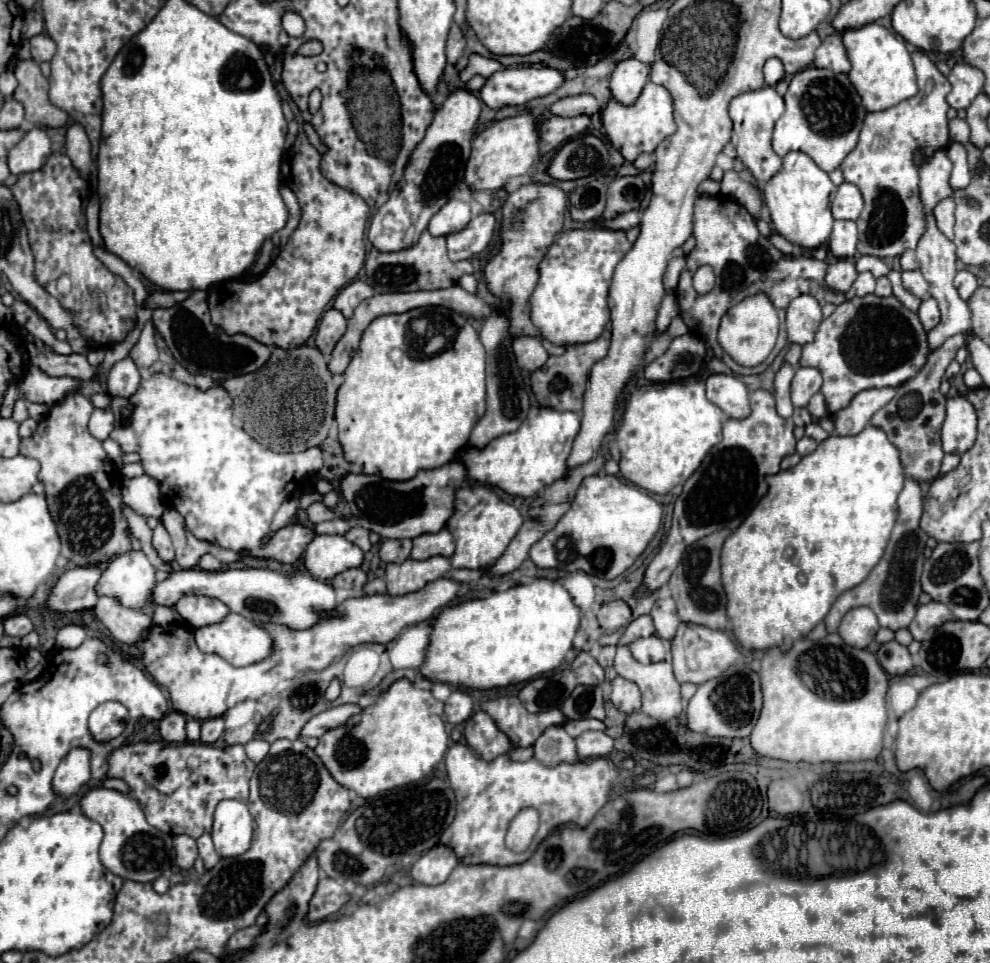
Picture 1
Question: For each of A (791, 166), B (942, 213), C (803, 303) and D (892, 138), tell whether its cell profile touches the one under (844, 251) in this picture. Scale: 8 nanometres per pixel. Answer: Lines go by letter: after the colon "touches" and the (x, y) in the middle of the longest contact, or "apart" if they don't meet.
A: touches (830, 233)
B: apart
C: apart
D: touches (856, 237)

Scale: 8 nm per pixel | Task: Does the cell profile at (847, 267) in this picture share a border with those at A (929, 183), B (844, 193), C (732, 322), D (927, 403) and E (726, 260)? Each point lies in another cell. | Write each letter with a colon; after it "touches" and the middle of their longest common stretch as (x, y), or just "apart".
A: apart
B: apart
C: apart
D: apart
E: touches (825, 272)

